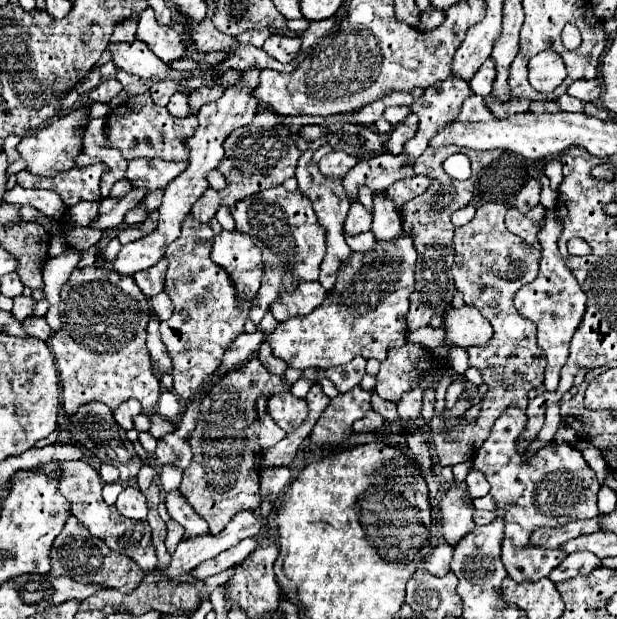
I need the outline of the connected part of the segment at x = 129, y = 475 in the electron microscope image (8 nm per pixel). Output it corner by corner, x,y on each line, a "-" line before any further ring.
88,403
78,409
76,415
70,417
70,431
72,431
72,441
86,445
102,463
114,465
120,471
120,481
122,483
132,483
138,477
138,469
142,467
142,459
134,451
134,445
128,441
126,431
114,421
110,409
102,403

